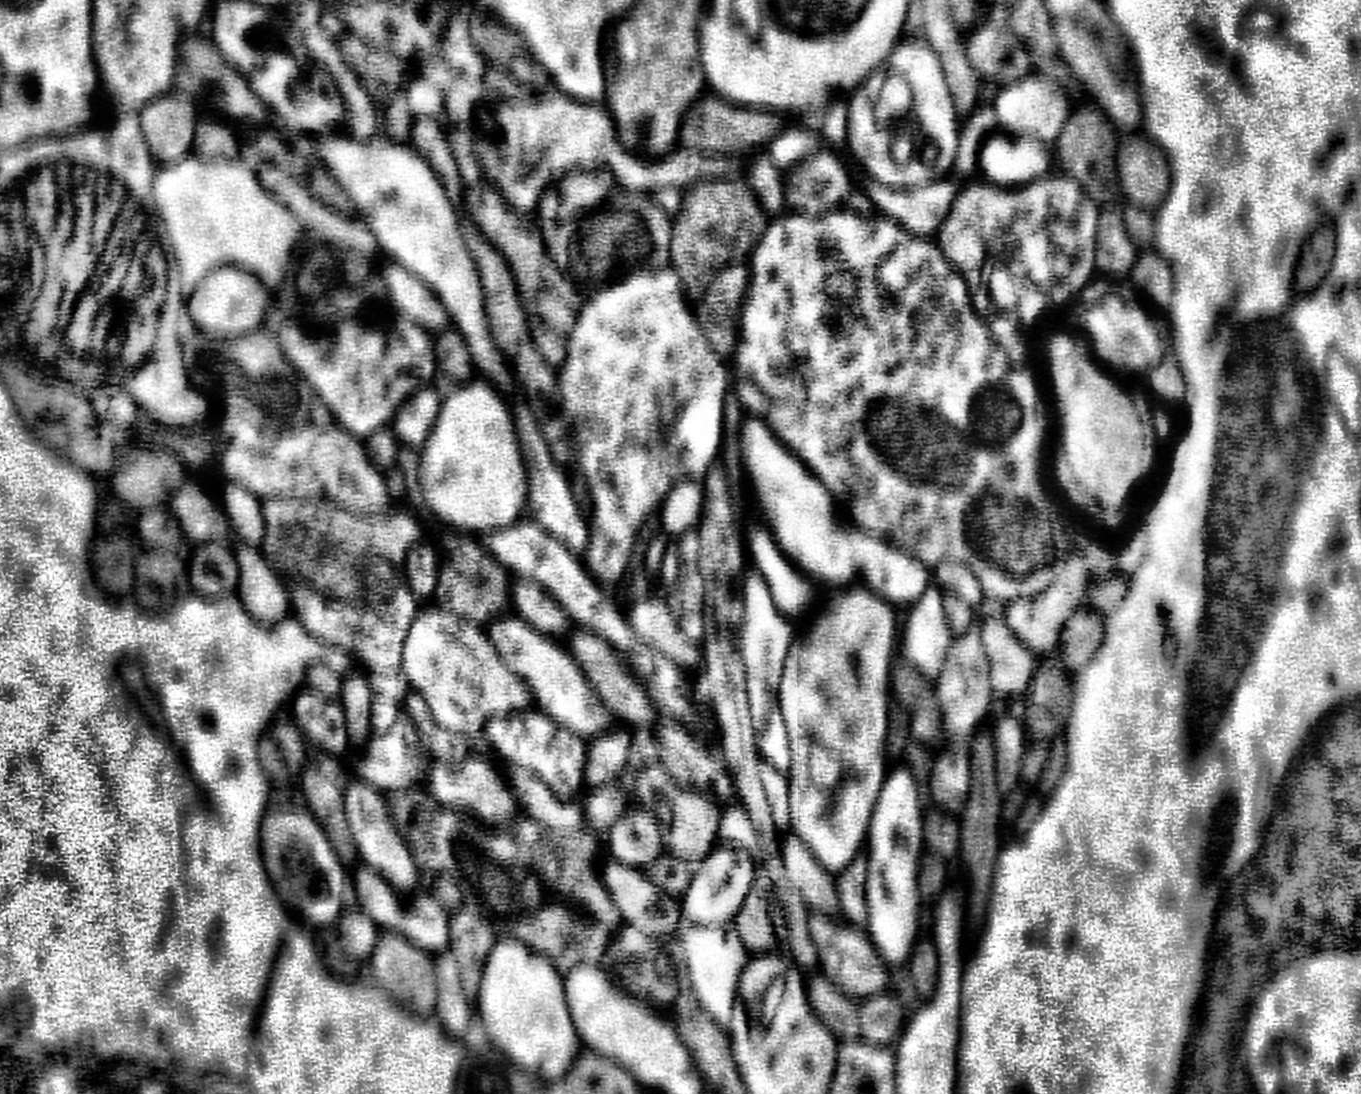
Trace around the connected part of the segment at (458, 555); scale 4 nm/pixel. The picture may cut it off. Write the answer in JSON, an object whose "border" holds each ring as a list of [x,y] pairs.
{"border":[[[460,544],[452,552],[452,564],[446,568],[446,592],[453,617],[467,621],[471,625],[488,626],[501,615],[499,613],[510,604],[509,573],[483,547],[476,544]]]}

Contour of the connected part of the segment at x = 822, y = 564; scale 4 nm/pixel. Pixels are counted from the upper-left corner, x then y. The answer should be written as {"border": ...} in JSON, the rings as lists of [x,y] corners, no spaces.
{"border":[[[748,419],[752,420],[744,424],[740,452],[744,455],[744,464],[752,479],[756,500],[776,535],[775,543],[797,569],[813,581],[821,580],[824,584],[848,584],[861,572],[865,582],[873,588],[871,591],[892,606],[912,606],[922,599],[930,588],[929,569],[916,557],[891,543],[869,536],[867,532],[843,528],[836,521],[837,505],[832,493],[776,439],[772,429],[763,420]]]}

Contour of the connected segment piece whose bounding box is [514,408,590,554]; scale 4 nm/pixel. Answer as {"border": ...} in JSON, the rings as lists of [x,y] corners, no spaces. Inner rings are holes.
{"border":[[[524,408],[514,416],[516,425],[516,439],[520,441],[520,454],[524,458],[524,470],[528,474],[528,494],[530,506],[536,510],[539,524],[549,535],[568,547],[569,552],[580,554],[587,549],[590,539],[590,524],[580,513],[581,505],[572,493],[570,480],[564,477],[562,469],[556,465],[552,457],[552,448],[536,421],[536,416],[530,409]],[[580,507],[580,508],[579,508]],[[581,551],[581,552],[580,552]]]}

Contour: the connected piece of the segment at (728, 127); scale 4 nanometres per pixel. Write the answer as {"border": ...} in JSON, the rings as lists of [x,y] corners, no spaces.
{"border":[[[711,98],[705,104],[696,104],[687,109],[679,125],[678,140],[681,145],[693,148],[696,154],[728,154],[737,148],[744,152],[747,148],[768,146],[782,132],[781,117],[768,110],[751,106],[737,106],[723,98]]]}

